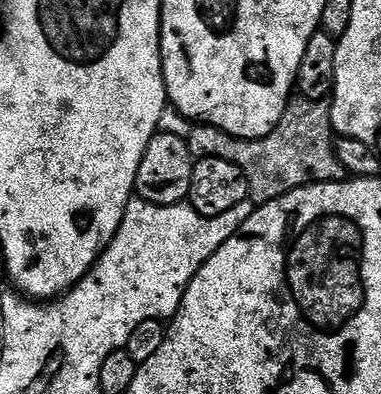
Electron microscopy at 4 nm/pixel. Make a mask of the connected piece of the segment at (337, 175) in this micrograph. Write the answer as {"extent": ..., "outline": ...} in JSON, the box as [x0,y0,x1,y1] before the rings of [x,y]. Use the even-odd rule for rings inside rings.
{"extent":[187,97,346,204],"outline":[[[293,97],[280,123],[264,138],[235,138],[217,126],[196,124],[187,140],[193,159],[230,160],[230,164],[242,168],[248,181],[249,199],[256,204],[278,200],[303,186],[343,182],[346,178],[336,155],[332,111],[324,102],[309,98]]]}

